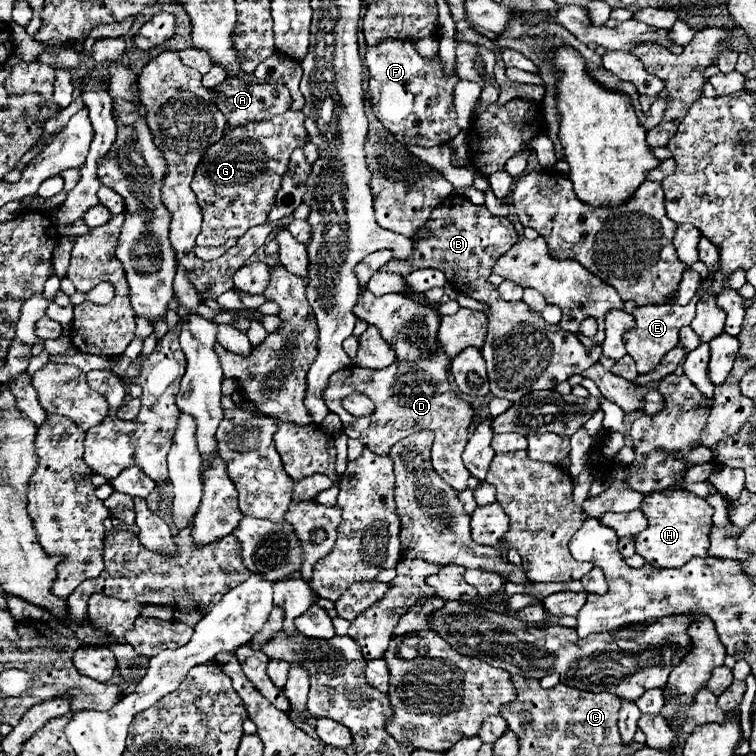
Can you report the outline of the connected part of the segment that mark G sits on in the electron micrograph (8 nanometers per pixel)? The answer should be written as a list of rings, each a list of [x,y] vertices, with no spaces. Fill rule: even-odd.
[[[286,111],[268,121],[246,123],[226,131],[226,135],[206,149],[192,179],[192,191],[202,207],[204,223],[196,245],[220,247],[230,237],[242,237],[250,227],[266,223],[272,197],[280,189],[280,177],[288,167],[292,149],[308,137],[302,111]]]

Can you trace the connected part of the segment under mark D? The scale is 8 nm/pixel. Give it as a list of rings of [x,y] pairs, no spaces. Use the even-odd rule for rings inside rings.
[[[442,349],[434,351],[430,357],[422,357],[414,363],[410,361],[394,361],[386,369],[360,369],[358,365],[350,365],[342,371],[336,371],[326,389],[324,389],[324,403],[332,413],[336,413],[344,425],[344,433],[348,437],[360,439],[372,453],[376,455],[388,455],[390,447],[404,439],[406,435],[412,435],[418,429],[430,429],[436,433],[434,445],[432,445],[432,465],[434,471],[450,483],[456,491],[468,489],[468,469],[462,463],[462,451],[468,441],[468,427],[476,417],[476,411],[472,405],[458,397],[456,391],[452,391],[452,385],[448,381],[448,369],[450,359],[442,353]],[[350,391],[364,393],[376,403],[376,413],[368,417],[352,417],[344,411],[342,399],[350,395]]]

